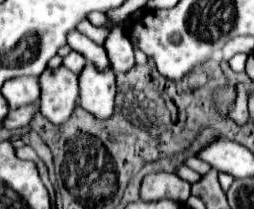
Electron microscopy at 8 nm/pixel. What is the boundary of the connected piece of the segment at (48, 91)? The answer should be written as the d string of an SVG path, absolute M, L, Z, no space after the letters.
M63 66L55 70L47 68L39 76L39 86L41 86L39 112L53 124L63 124L71 116L79 100L77 74Z

